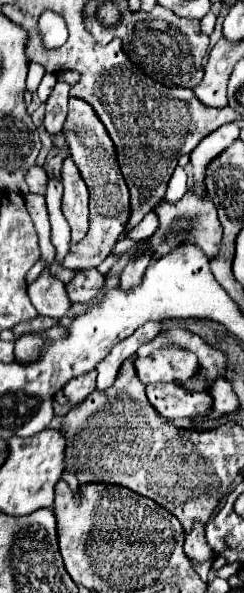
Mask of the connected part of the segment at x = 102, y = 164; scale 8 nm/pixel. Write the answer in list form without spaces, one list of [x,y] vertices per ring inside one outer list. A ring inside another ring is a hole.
[[[69,98],[69,114],[65,120],[65,140],[71,150],[71,158],[75,160],[87,188],[91,194],[91,226],[87,236],[71,246],[71,252],[63,260],[65,268],[95,268],[99,266],[109,254],[113,244],[125,232],[125,224],[129,222],[129,188],[121,176],[121,168],[117,164],[117,154],[105,126],[101,124],[99,116],[93,112],[93,106],[85,100]]]

